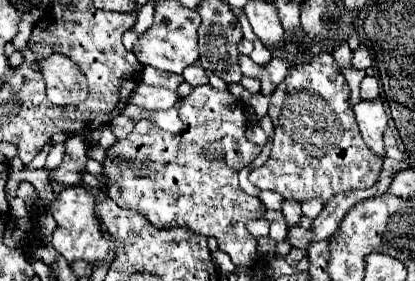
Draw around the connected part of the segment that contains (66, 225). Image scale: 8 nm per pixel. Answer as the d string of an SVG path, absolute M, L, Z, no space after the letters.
M84 186L64 188L50 206L50 212L58 224L58 228L52 234L52 244L56 252L66 258L68 264L72 264L74 260L86 260L86 262L96 264L108 258L110 238L100 230L94 216L94 206L96 206L96 198Z

